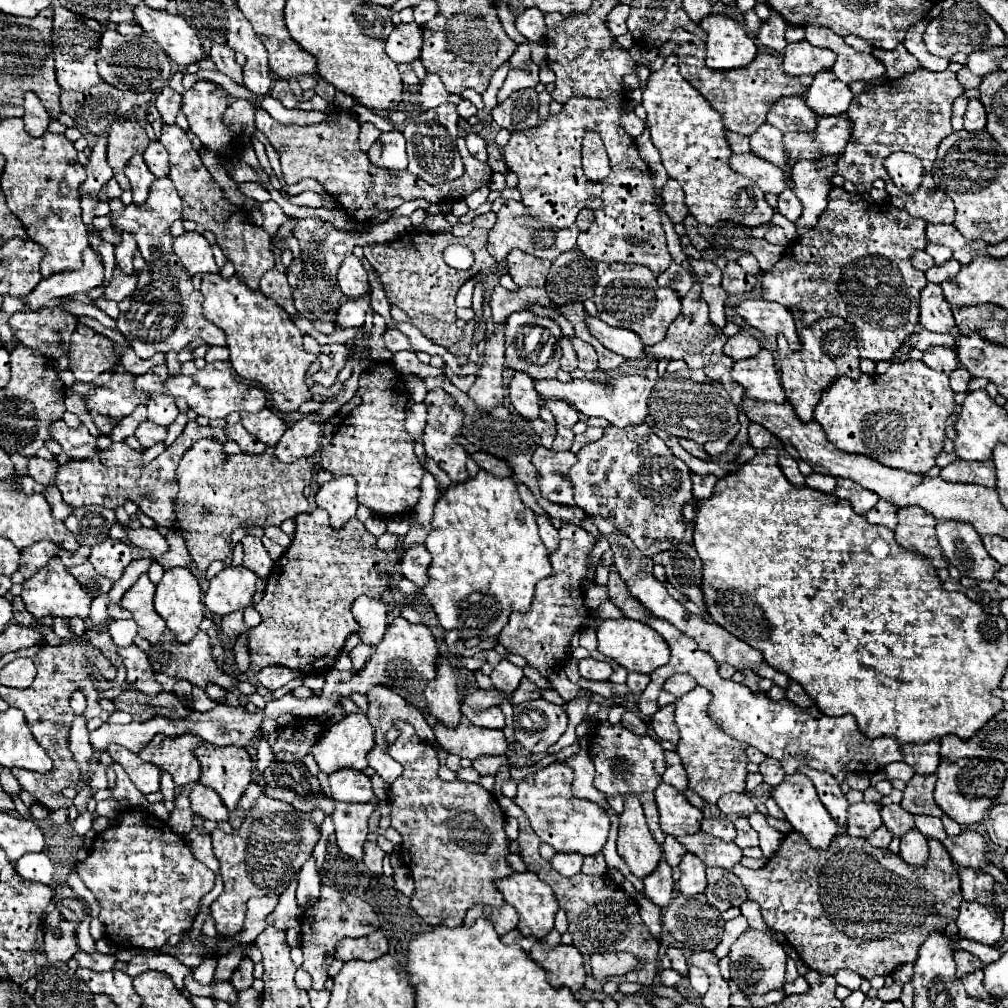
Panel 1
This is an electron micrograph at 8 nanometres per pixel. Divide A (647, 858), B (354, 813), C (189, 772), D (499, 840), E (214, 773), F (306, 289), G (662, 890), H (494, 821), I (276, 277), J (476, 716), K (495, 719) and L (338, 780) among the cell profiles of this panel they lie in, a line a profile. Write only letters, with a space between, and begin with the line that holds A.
A
B
C
D H
E
F
G
I
J K
L

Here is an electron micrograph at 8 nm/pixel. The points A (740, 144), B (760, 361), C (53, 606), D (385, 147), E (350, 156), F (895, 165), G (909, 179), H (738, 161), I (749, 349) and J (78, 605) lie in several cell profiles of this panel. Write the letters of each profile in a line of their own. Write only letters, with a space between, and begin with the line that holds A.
A
B
C J
D
E
F G
H
I

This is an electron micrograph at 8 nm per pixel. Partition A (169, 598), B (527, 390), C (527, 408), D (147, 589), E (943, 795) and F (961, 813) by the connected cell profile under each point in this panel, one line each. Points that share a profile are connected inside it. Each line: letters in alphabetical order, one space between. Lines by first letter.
A
B C
D
E F

